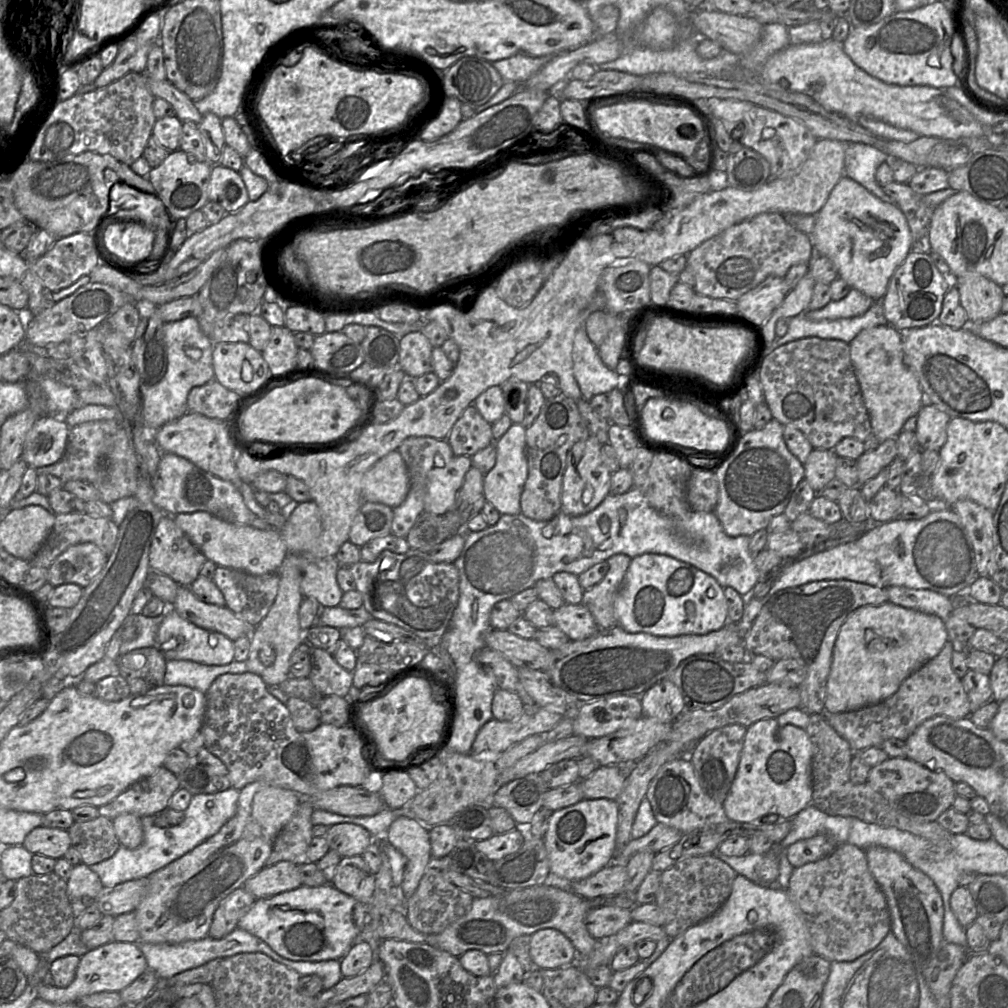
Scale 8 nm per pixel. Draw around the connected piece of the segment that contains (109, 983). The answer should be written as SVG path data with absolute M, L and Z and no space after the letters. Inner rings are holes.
M111 941L95 949L89 950L80 957L75 978L65 987L49 987L42 983L38 989L38 997L52 1003L72 1003L86 995L103 991L120 992L133 983L148 965L144 954L137 943Z

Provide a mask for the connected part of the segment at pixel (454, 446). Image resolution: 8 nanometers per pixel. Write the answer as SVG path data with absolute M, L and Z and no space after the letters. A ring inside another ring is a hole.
M474 405L468 406L462 412L447 436L447 442L455 454L469 457L494 441L491 424Z

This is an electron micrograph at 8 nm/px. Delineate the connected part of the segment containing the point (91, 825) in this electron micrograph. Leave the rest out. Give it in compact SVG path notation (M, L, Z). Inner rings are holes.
M105 816L85 822L74 822L67 829L71 846L81 856L81 863L91 866L112 857L120 843L113 822Z

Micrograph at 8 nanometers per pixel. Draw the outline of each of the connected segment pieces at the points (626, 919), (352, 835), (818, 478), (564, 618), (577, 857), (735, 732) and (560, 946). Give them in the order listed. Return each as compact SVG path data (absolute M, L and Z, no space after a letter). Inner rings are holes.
M613 905L593 908L586 917L586 926L595 939L611 936L631 923L631 909Z
M340 823L328 828L326 839L330 850L336 851L342 858L361 856L375 838L363 827L355 824Z
M813 449L804 463L805 479L815 492L835 478L837 455L834 450Z
M566 603L554 610L553 623L570 640L583 640L600 630L589 609L582 603L577 605Z
M583 799L553 812L543 838L551 873L572 883L615 862L617 823L618 805L614 800Z
M739 724L716 729L701 738L687 756L702 790L719 803L724 803L736 775L746 731L747 727Z
M545 928L531 935L530 955L538 969L557 969L576 964L580 958L561 931Z

